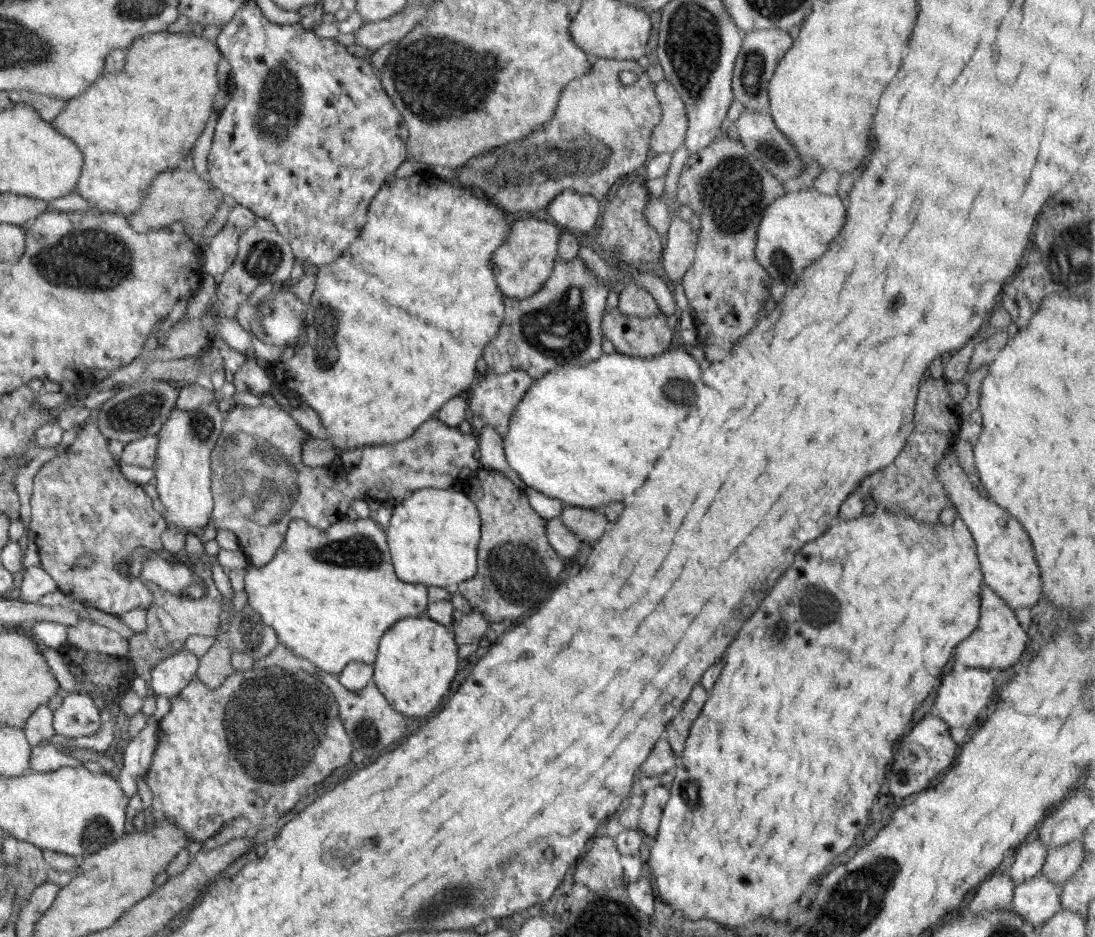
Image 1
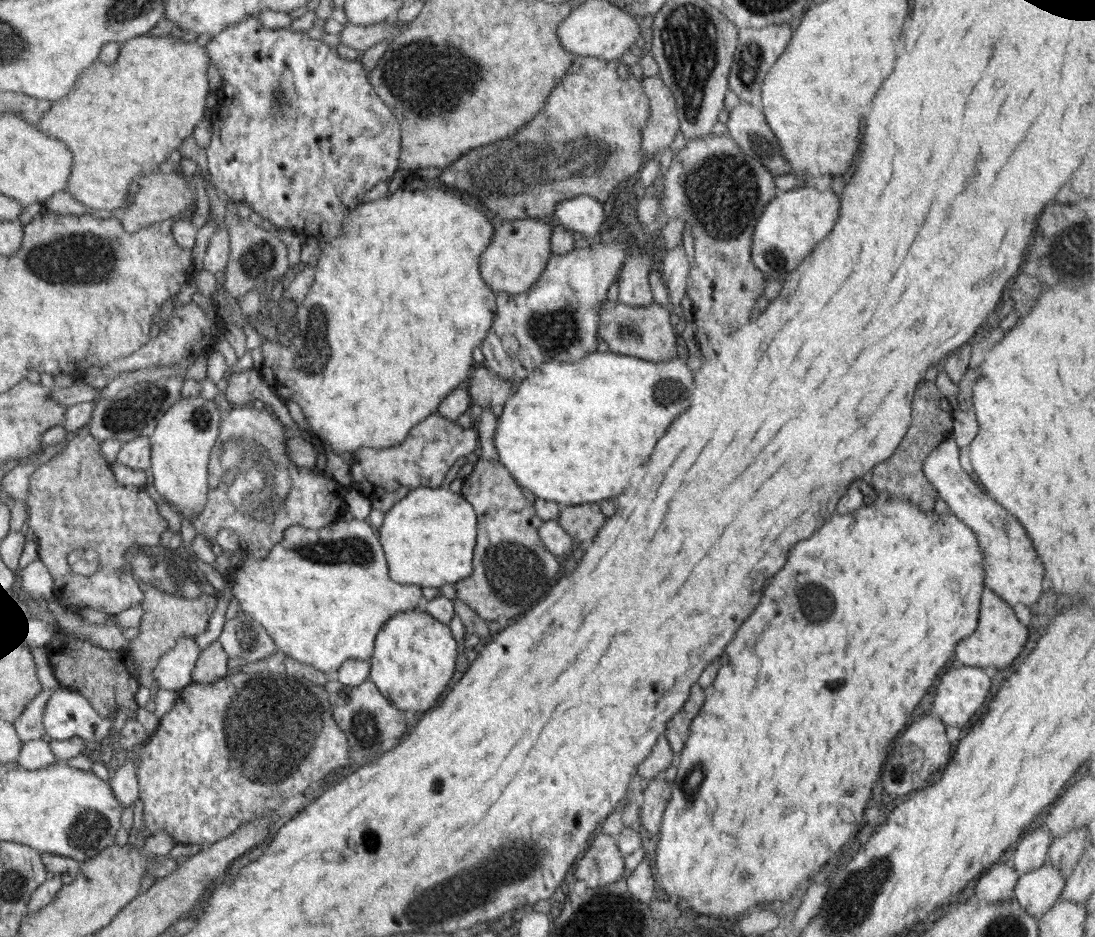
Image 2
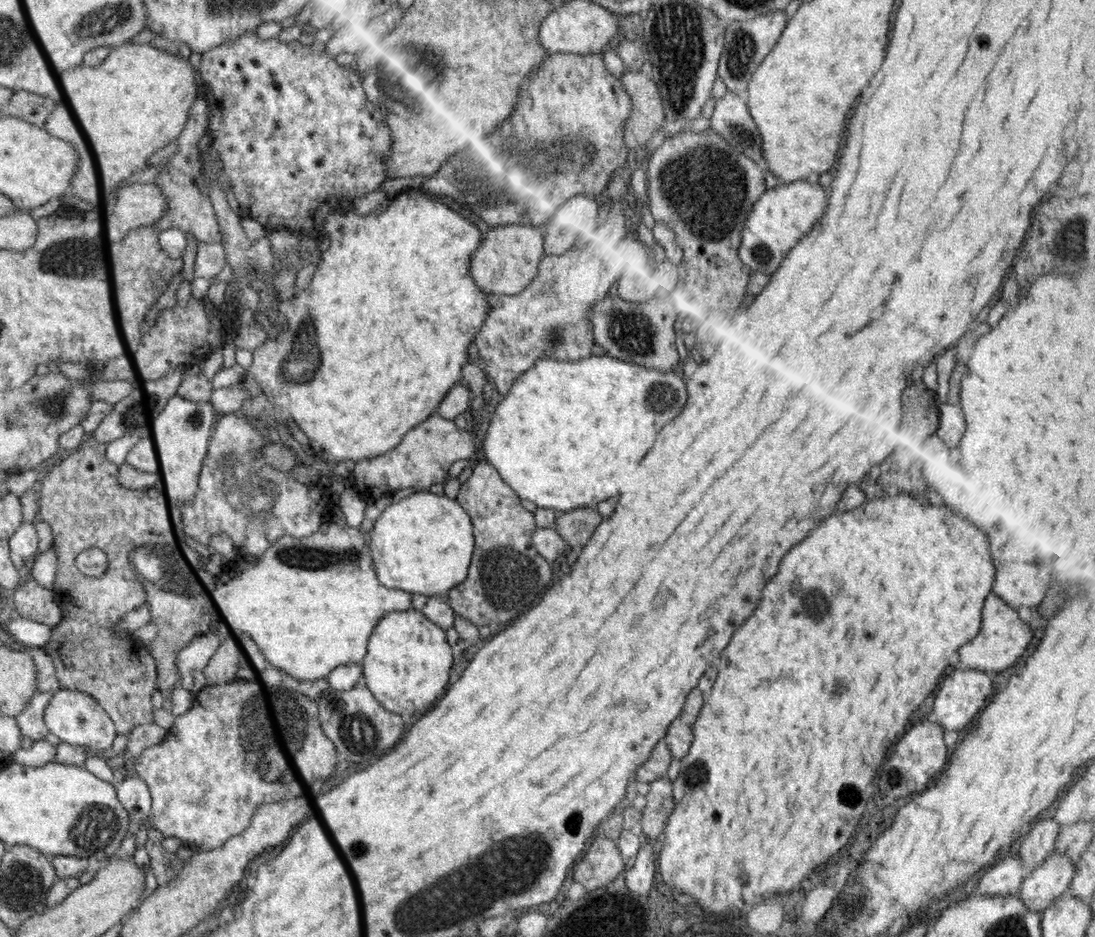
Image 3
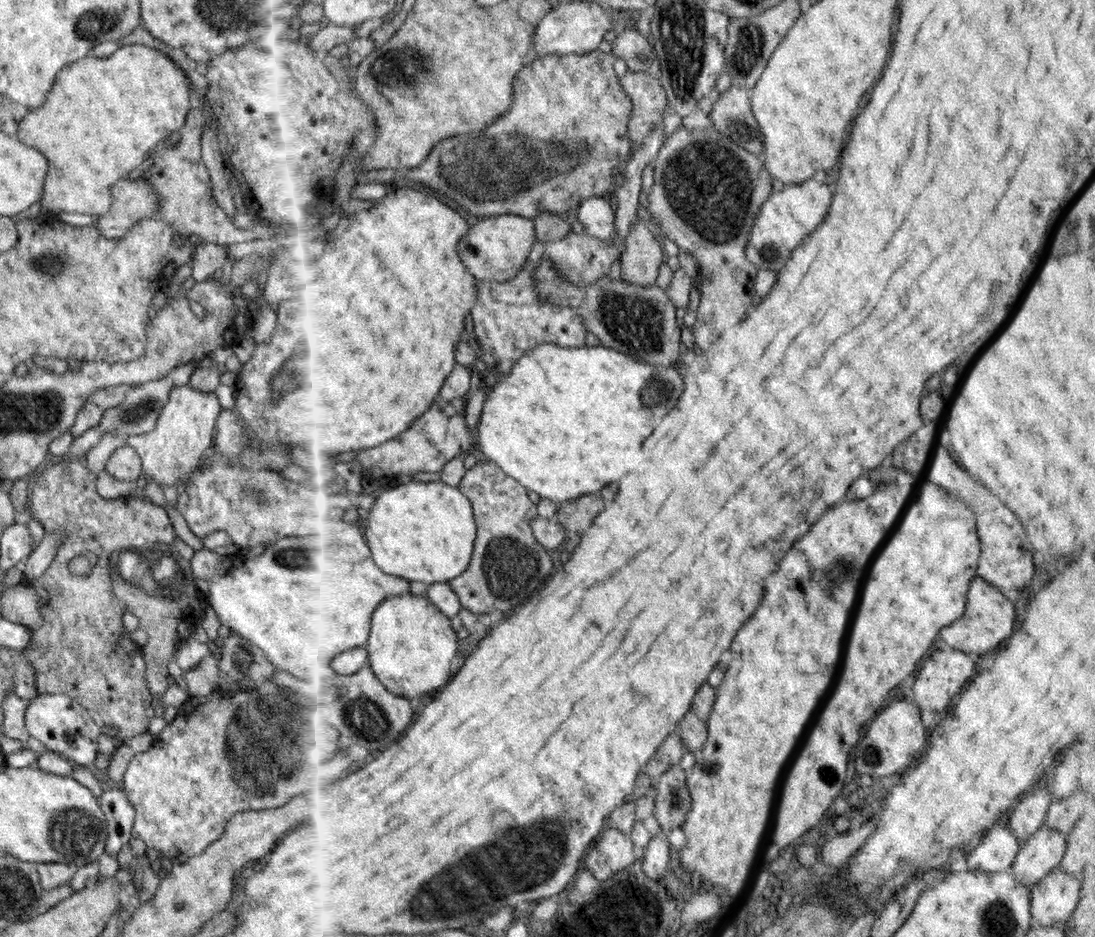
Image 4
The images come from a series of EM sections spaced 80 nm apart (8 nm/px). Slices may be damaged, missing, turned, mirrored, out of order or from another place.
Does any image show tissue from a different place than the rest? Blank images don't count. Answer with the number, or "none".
none

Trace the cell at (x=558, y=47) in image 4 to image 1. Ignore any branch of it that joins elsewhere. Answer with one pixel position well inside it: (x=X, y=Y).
(x=607, y=28)

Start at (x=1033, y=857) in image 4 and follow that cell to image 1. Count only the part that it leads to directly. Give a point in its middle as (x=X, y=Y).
(x=1037, y=900)

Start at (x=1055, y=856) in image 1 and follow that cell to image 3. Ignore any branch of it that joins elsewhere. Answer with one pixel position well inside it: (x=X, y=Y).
(x=1073, y=840)

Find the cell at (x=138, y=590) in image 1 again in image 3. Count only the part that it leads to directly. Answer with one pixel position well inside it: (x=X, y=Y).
(x=80, y=497)

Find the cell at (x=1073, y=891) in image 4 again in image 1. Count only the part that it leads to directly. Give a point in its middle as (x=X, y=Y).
(x=1064, y=936)

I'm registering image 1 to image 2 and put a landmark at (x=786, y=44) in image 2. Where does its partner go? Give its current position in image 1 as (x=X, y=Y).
(x=786, y=44)

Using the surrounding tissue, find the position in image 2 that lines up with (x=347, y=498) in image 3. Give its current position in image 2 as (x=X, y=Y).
(x=349, y=491)

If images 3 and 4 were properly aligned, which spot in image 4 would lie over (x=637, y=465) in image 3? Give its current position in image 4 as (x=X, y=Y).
(x=642, y=457)

